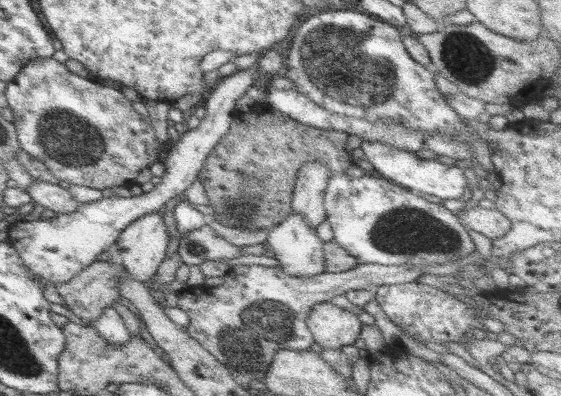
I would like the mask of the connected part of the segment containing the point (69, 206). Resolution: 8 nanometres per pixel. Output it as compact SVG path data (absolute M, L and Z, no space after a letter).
M34 181L26 193L33 203L52 211L54 214L67 214L75 211L75 202L67 189L44 181Z

